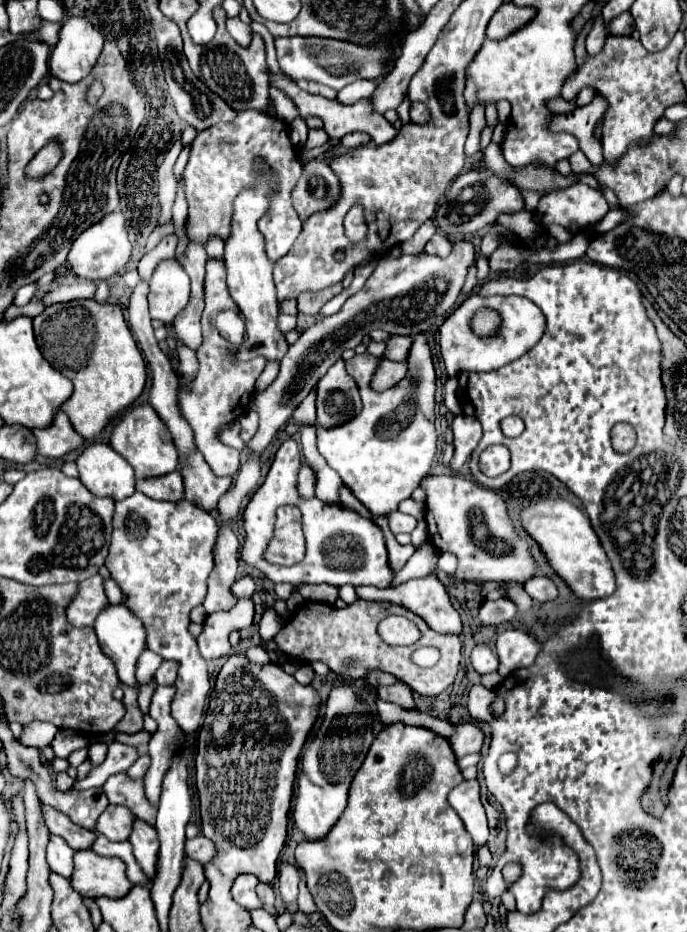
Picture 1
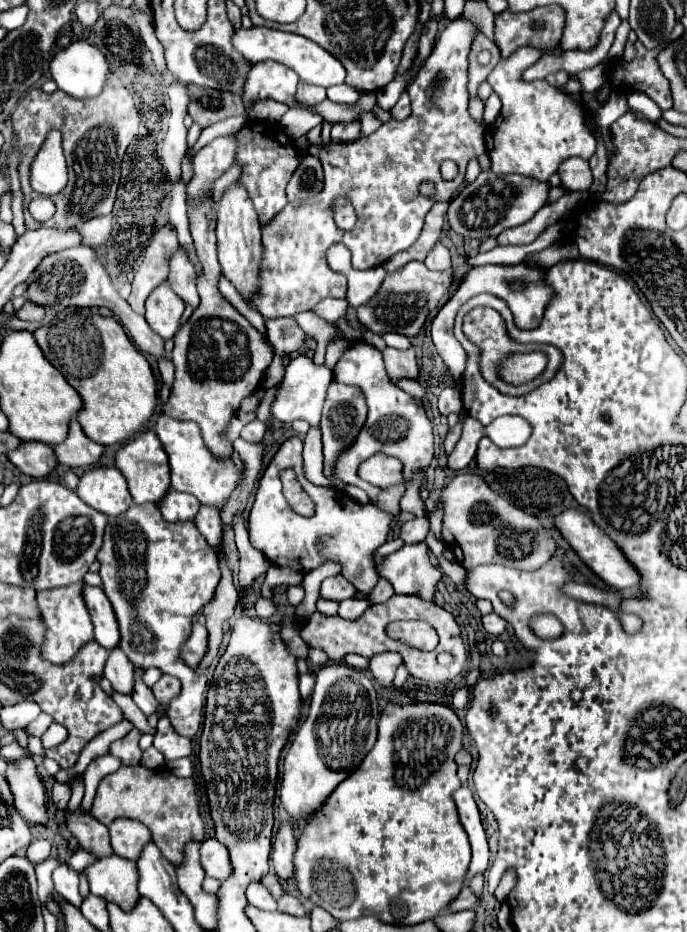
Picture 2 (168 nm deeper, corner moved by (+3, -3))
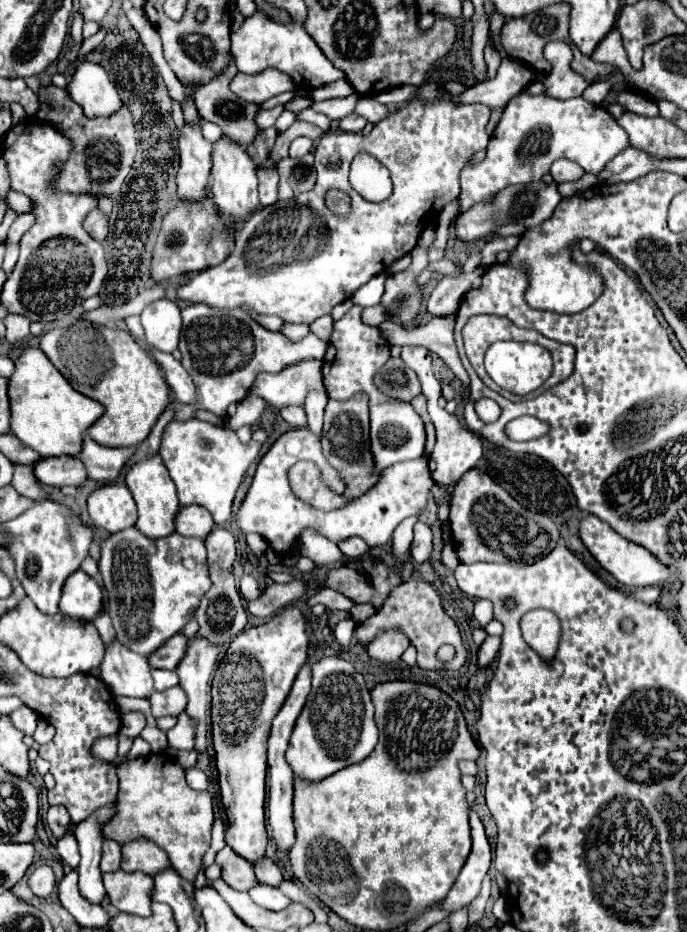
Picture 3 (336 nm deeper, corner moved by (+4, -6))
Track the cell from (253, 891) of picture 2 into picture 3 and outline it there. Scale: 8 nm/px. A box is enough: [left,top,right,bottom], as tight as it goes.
[249,884,291,910]

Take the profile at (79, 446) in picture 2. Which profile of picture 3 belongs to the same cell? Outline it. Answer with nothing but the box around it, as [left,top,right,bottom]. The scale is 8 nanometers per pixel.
[77,438,133,484]

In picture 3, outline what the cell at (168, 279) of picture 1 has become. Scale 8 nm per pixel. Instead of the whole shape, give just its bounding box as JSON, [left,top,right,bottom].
[141,298,181,352]

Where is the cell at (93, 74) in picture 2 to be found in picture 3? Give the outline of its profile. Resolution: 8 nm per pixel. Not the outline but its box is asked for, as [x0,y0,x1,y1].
[67,60,121,116]

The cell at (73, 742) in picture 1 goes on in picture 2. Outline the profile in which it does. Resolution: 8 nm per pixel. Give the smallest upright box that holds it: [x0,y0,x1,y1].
[42,723,66,747]

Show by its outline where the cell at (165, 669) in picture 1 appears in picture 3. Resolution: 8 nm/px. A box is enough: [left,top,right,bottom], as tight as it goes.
[151,686,187,718]

